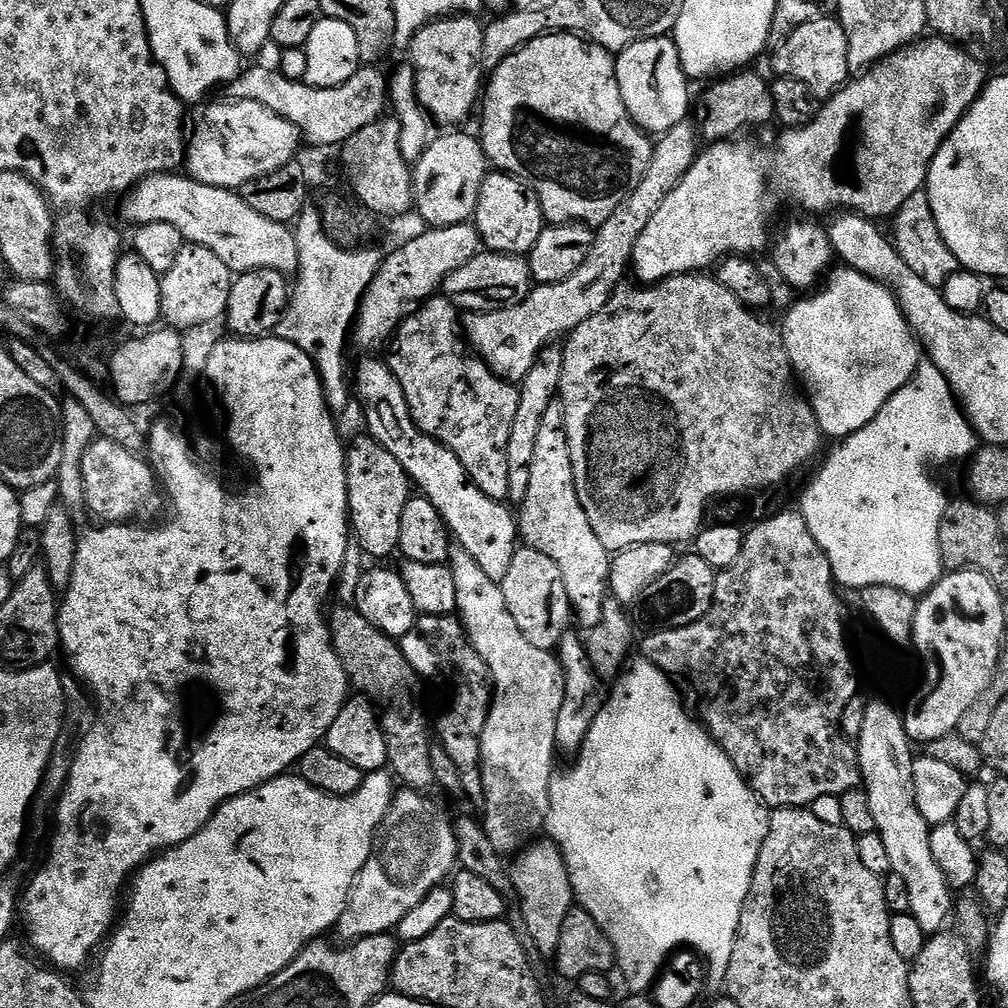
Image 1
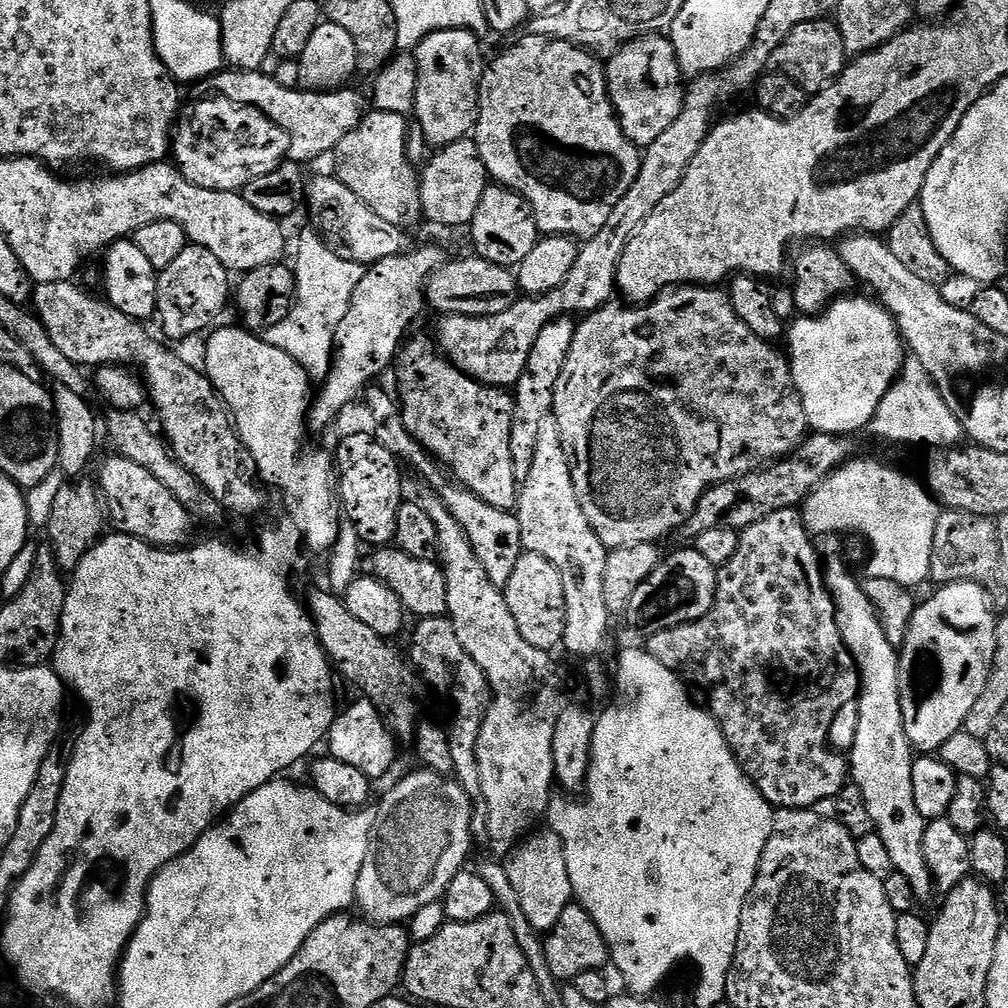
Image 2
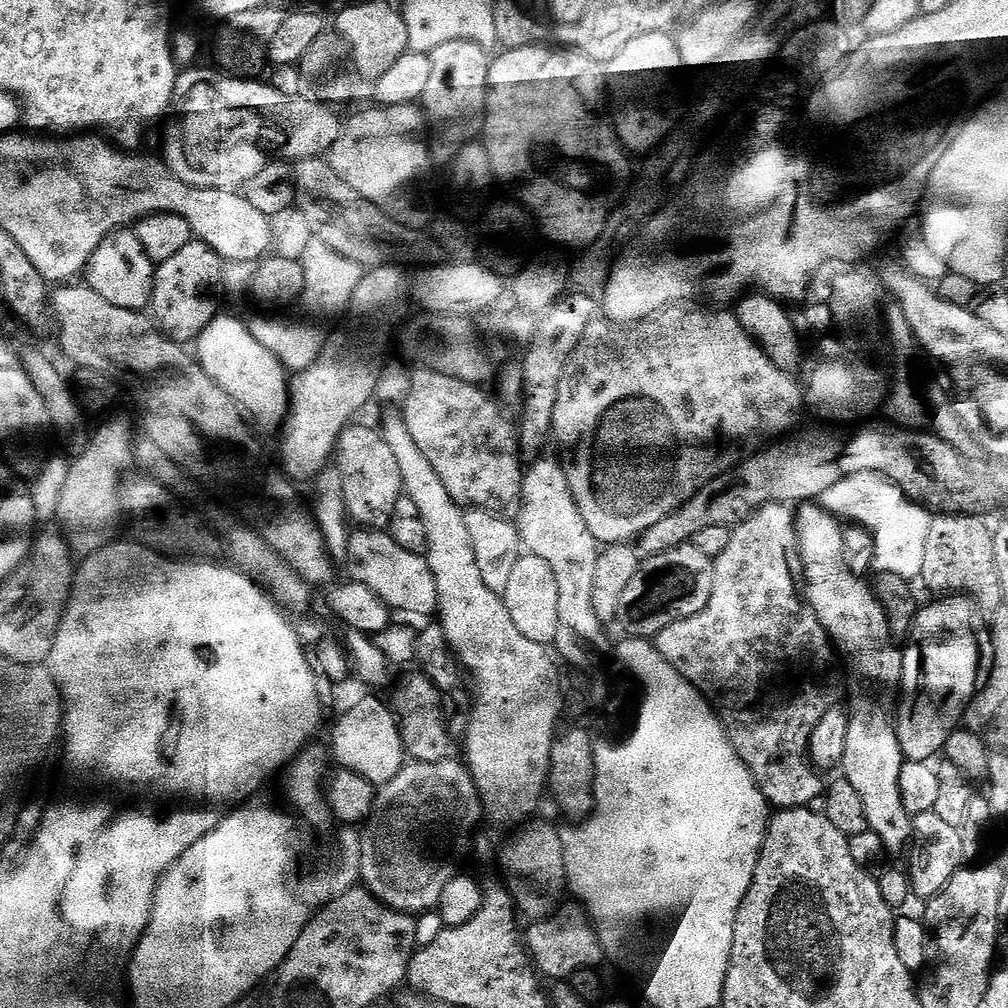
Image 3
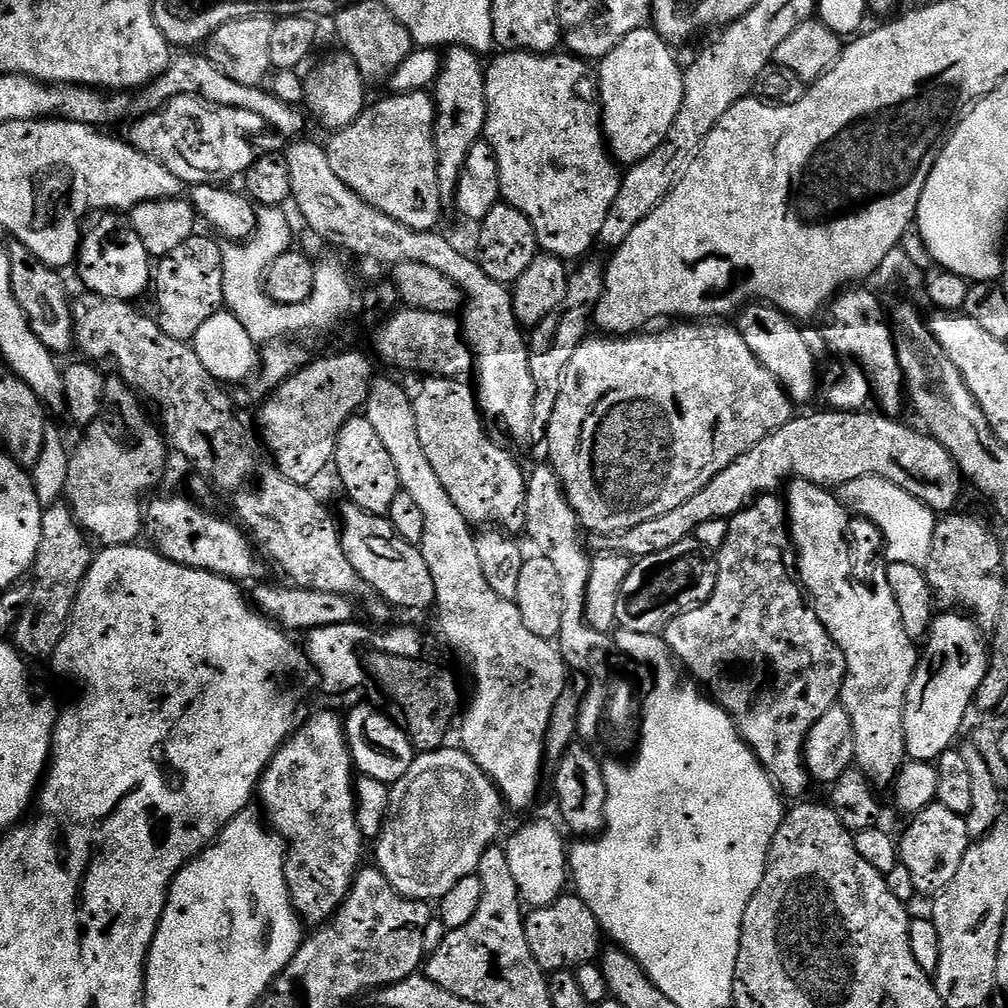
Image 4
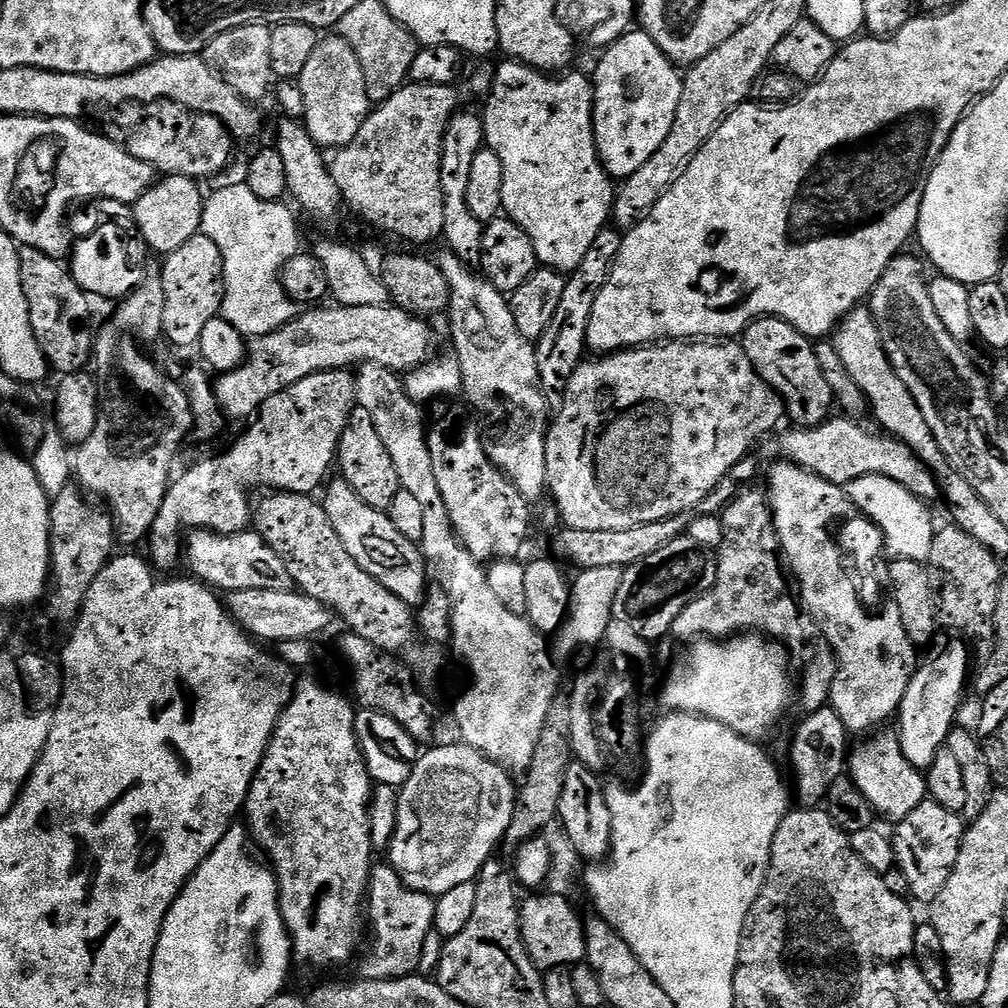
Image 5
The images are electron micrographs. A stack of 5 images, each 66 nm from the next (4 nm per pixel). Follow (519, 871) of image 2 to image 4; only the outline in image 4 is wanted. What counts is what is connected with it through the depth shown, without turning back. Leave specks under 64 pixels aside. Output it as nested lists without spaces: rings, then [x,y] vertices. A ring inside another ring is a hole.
[[[536,818],[516,831],[505,843],[505,856],[509,859],[514,882],[517,883],[521,901],[532,908],[544,908],[563,895],[568,882],[567,843],[565,837],[543,820]]]

